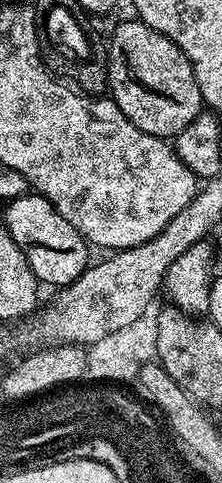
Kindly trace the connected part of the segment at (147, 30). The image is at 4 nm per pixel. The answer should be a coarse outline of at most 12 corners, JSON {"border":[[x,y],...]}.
{"border":[[139,18],[112,32],[107,91],[174,138],[202,111],[194,70]]}

